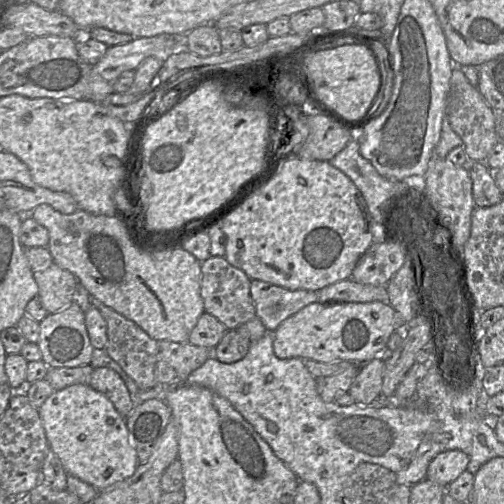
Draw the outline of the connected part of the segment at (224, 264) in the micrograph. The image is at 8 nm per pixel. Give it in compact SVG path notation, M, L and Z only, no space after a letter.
M211 256L201 262L200 293L204 312L216 317L228 330L236 329L256 317L250 287L251 279L242 270L232 266L225 257Z

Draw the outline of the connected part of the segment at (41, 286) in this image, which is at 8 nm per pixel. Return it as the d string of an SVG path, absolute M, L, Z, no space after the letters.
M54 262L34 269L33 277L38 286L37 296L48 314L56 313L74 302L76 277Z

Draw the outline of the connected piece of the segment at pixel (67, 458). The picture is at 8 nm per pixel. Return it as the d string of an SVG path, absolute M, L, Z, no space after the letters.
M74 384L54 391L38 408L48 447L57 455L64 470L98 491L105 491L134 474L138 466L136 450L129 439L123 418L103 394L87 384Z

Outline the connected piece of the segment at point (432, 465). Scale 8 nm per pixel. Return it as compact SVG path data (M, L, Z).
M460 450L442 452L429 463L426 478L447 487L467 470L469 460L469 456Z

